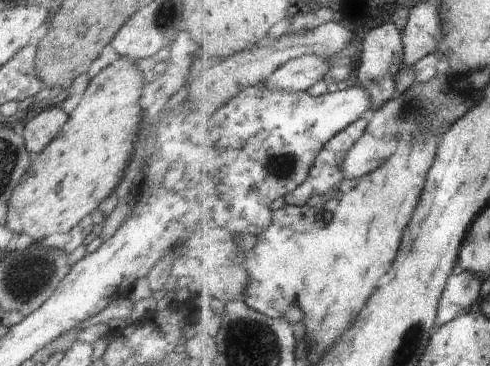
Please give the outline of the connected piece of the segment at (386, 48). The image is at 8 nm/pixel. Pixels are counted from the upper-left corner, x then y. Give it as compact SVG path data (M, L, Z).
M392 21L385 26L371 29L363 41L358 78L362 86L371 92L375 111L395 99L395 92L397 92L395 76L403 68L403 58L405 58L404 37L401 37L401 33L397 24Z

